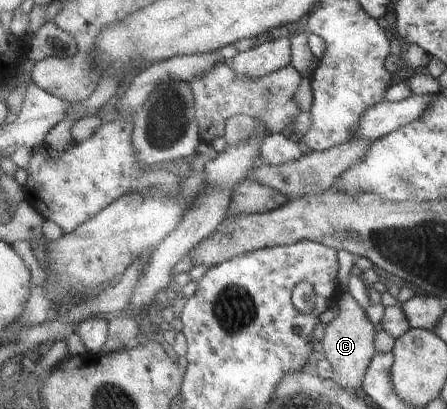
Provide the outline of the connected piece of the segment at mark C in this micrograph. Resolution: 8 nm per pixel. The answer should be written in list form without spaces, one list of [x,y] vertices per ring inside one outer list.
[[[348,292],[340,293],[336,307],[338,309],[337,319],[327,323],[321,341],[323,354],[333,366],[336,373],[335,381],[350,393],[356,393],[363,391],[363,382],[370,369],[371,360],[378,352],[375,349],[376,325],[367,319],[367,315],[363,313],[363,308]]]

